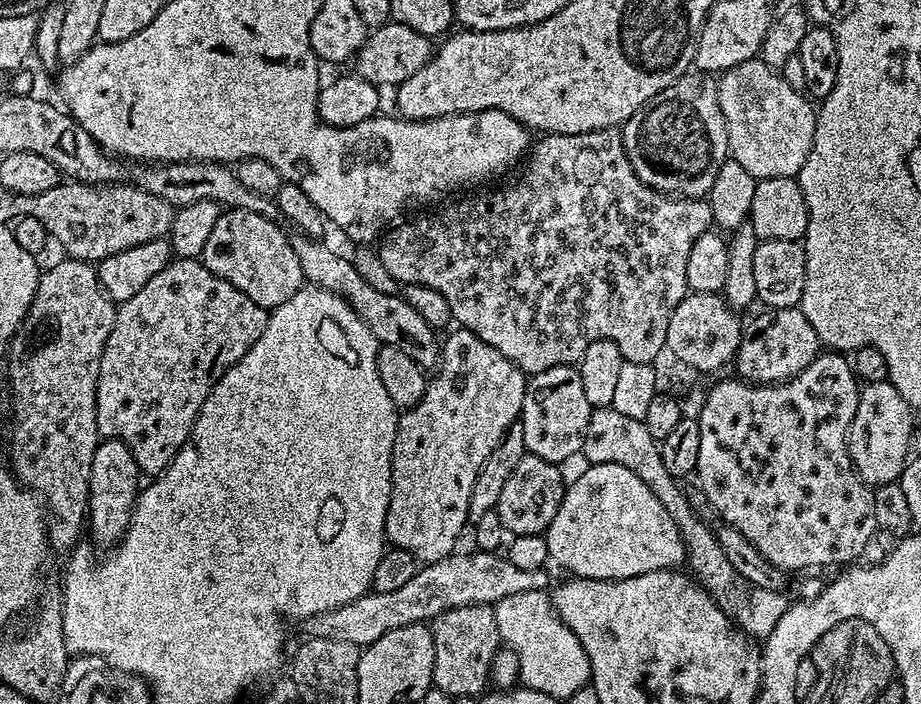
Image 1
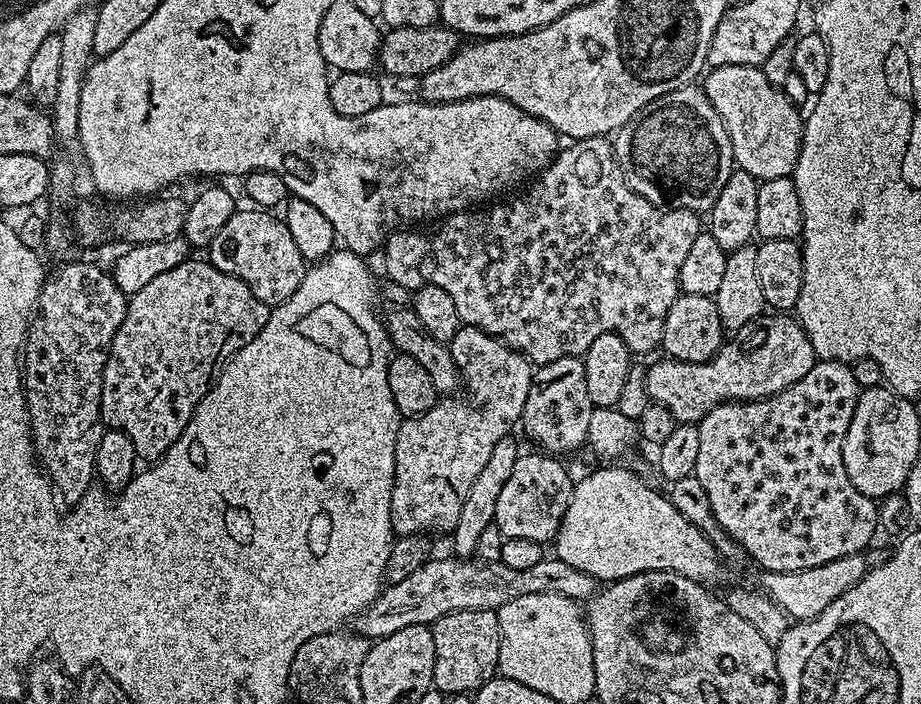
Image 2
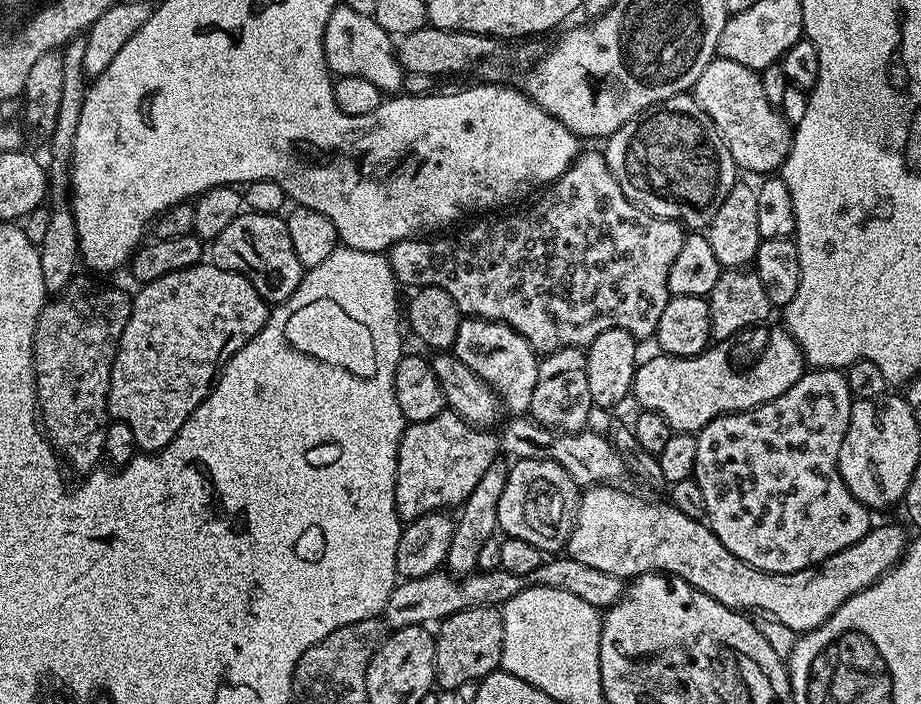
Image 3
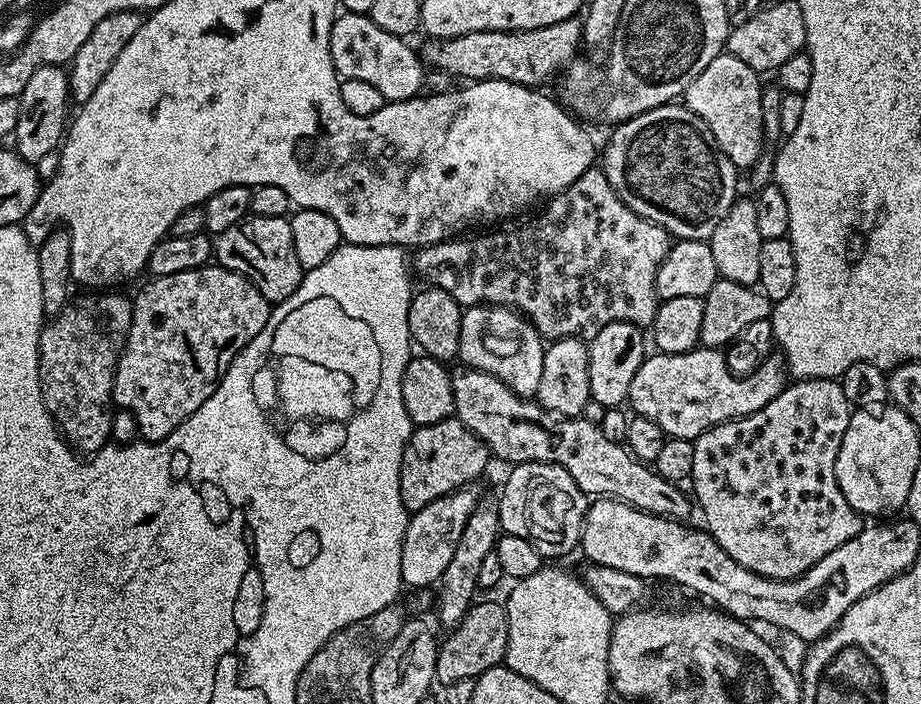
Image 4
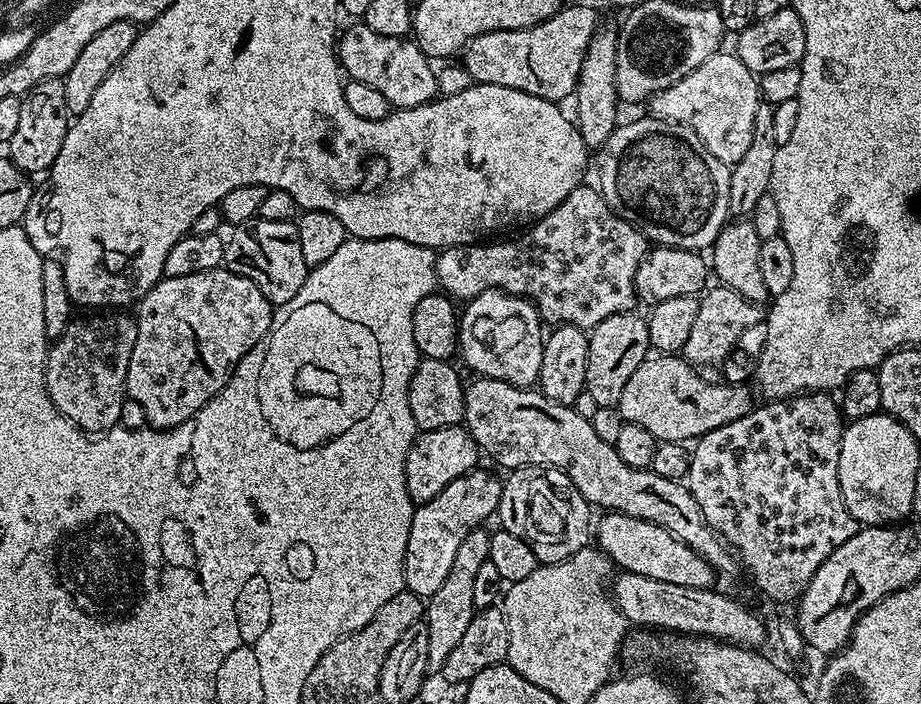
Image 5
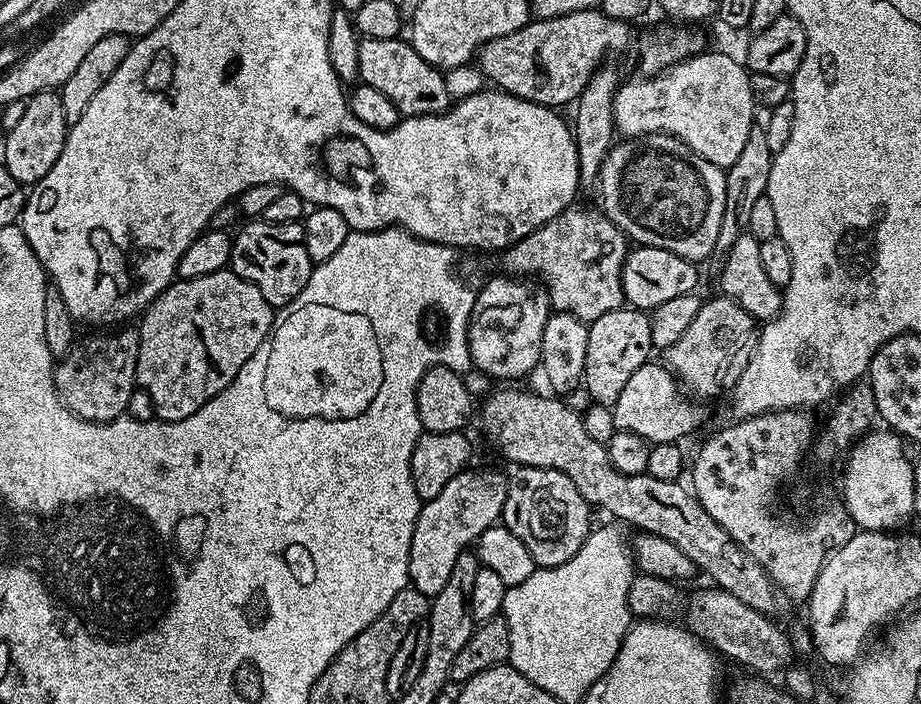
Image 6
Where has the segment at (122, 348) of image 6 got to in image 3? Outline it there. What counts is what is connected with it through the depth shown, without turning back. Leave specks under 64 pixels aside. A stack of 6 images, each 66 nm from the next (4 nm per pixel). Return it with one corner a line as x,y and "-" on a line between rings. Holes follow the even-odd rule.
74,278
64,291
49,299
40,311
36,334
32,341
32,362
36,369
36,398
42,413
42,427
52,447
79,474
87,474
101,463
104,456
106,430
110,423
108,415
108,387
116,348
120,345
122,330
132,313
133,297
122,289
107,288
96,280

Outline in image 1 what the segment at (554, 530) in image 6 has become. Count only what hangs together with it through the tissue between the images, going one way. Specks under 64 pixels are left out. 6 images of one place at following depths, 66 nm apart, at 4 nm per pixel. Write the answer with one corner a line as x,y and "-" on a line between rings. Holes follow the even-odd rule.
527,454
522,458
522,462
518,462
518,466
514,466
514,474
510,474
510,479
502,490
502,498
498,498
494,509
512,536
539,536
548,531
550,522
554,522
554,514
558,514
558,506
564,497
566,479
564,480
560,471
561,465
551,464
542,458

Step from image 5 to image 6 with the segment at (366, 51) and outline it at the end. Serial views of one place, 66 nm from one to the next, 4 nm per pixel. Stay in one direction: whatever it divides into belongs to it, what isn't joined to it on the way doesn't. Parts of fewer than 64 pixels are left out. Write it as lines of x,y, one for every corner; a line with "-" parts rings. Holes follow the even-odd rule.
378,38
361,39
358,50
359,79
374,86
381,94
386,94
390,102
399,110
401,117
442,114
450,107
450,97
446,90
444,72
436,68
418,50
414,50
407,39

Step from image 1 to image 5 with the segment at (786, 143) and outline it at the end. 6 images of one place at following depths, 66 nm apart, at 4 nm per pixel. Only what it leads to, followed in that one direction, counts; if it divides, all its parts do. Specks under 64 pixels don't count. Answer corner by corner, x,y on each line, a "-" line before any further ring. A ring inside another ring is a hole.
731,51
715,52
698,70
686,74
674,86
651,97
651,115
659,120
675,120
684,124
723,164
734,165
746,154
750,147
750,138
754,134
754,114
762,103
760,85
757,77

